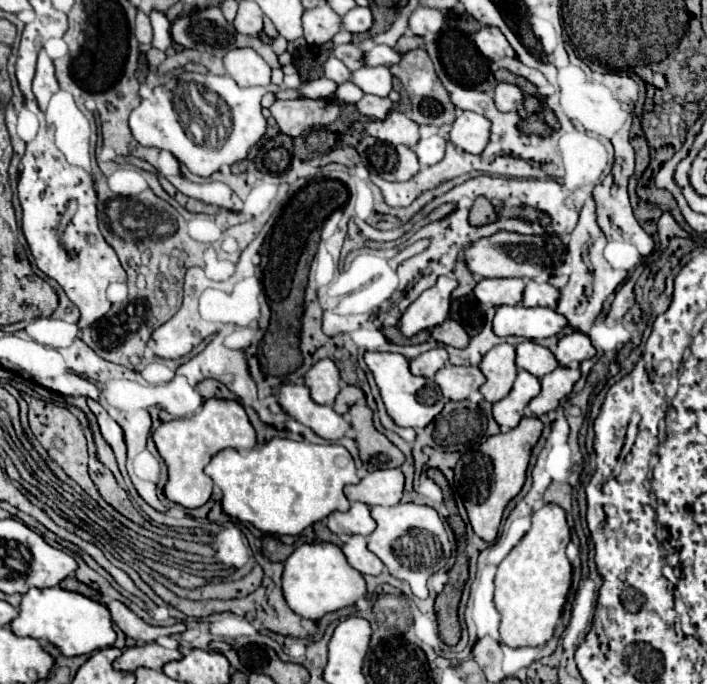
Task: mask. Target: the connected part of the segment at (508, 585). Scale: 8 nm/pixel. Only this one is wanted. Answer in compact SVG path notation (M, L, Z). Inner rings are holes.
M544 504L540 510L532 512L532 528L502 560L496 572L493 602L502 616L502 644L512 648L540 646L552 638L572 584L572 564L566 556L568 542L570 528L558 504Z

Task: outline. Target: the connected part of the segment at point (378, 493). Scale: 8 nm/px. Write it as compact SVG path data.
M400 468L370 472L354 486L346 486L344 494L350 502L364 502L368 506L394 506L402 498L404 474Z

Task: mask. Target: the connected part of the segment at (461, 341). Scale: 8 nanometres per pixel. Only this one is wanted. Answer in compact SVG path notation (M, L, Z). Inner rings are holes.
M450 318L444 324L432 328L432 336L438 342L454 346L454 348L466 348L470 342L470 336L466 334L466 330L456 320L450 320Z

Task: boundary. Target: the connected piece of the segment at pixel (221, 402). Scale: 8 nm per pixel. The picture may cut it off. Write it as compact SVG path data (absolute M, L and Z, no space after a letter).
M224 398L206 400L200 412L192 418L184 418L184 420L176 418L162 424L160 428L154 430L152 438L160 456L168 466L168 484L164 488L164 494L168 500L184 508L200 508L210 500L214 482L204 474L204 466L210 462L210 458L216 452L224 448L250 450L256 444L256 432L242 404Z

